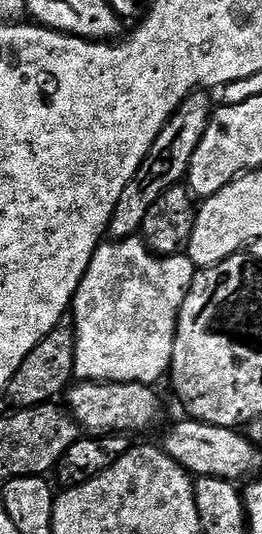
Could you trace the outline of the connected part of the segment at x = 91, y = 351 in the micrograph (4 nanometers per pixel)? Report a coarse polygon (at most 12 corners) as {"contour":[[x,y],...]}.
{"contour":[[139,235],[101,243],[70,309],[75,379],[172,366],[197,271]]}

